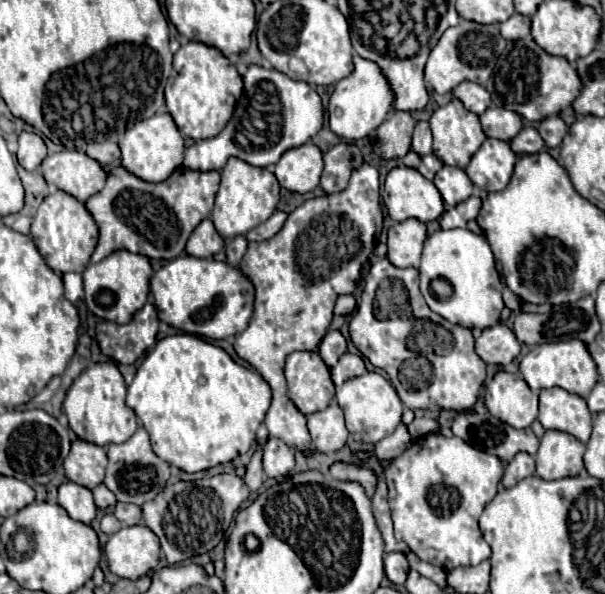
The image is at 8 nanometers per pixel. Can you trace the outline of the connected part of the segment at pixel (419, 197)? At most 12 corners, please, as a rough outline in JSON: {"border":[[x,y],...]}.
{"border":[[418,170],[388,172],[390,218],[430,222],[444,212],[438,188]]}

